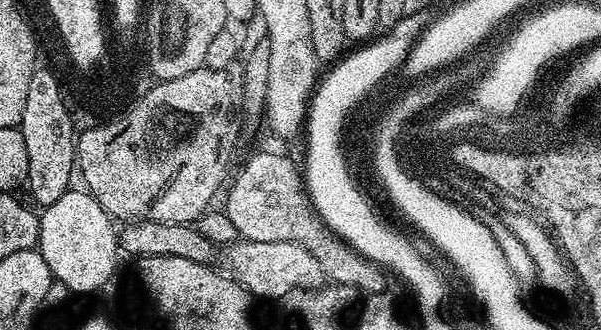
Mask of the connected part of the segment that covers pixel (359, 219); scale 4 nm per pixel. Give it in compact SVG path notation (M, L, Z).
M351 52L342 60L334 63L333 68L318 83L317 89L311 99L311 104L307 112L307 121L305 123L305 138L307 134L307 170L305 166L305 185L307 192L311 196L311 203L315 205L315 211L322 216L324 222L335 231L339 237L344 238L355 250L365 258L371 259L372 262L388 271L396 270L404 278L406 285L411 290L419 286L419 261L421 256L413 252L406 237L399 235L391 226L386 226L381 219L375 215L373 207L367 203L366 193L362 189L351 191L347 185L347 177L342 175L342 163L339 157L339 149L336 147L336 137L339 134L340 125L339 115L341 111L347 110L347 104L355 102L355 53Z

